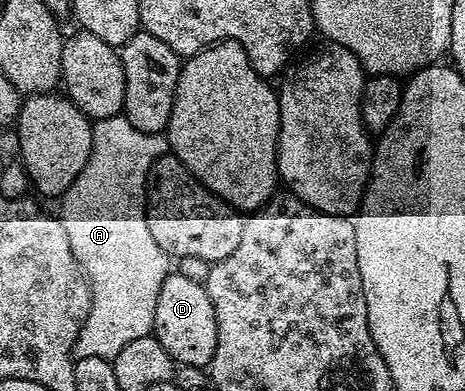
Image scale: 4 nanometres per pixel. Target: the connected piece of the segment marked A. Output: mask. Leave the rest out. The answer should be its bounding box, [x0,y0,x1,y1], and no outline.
[61,114,173,360]

